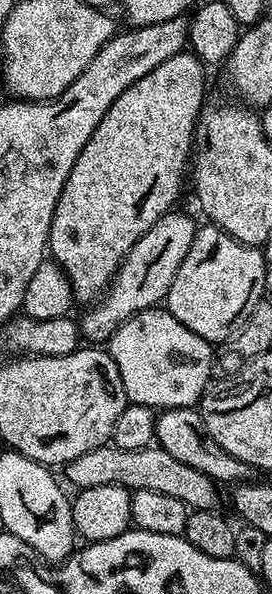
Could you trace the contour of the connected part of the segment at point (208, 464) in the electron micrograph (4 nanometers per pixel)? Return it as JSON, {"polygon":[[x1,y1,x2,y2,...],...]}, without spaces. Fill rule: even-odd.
{"polygon":[[196,407,192,408,166,408,157,416,157,434,156,443,171,458,179,458,179,462,192,466,195,470,203,470,218,485,236,486,238,484,247,484,254,479,255,470,247,462,235,458,235,454,227,454,215,438,207,430,203,422,200,411]]}

